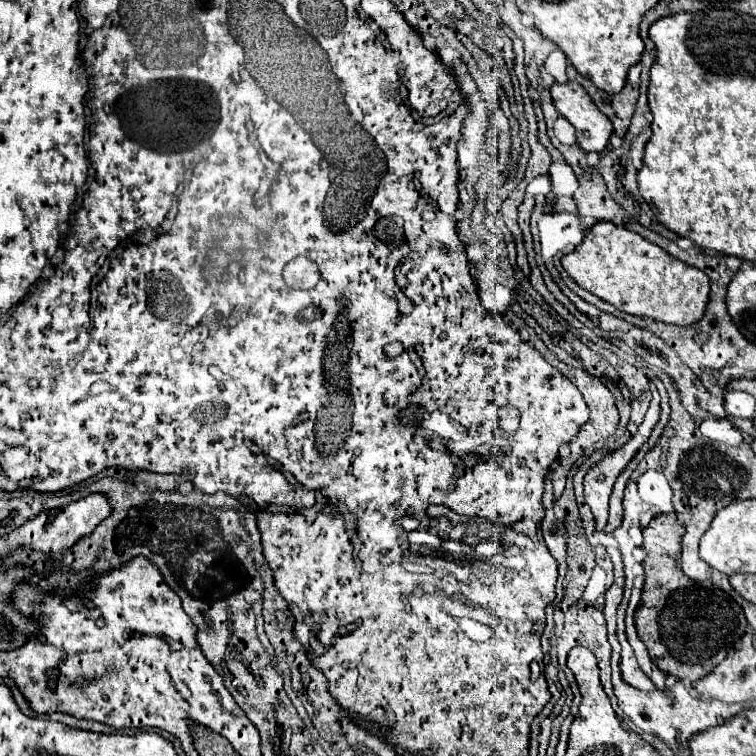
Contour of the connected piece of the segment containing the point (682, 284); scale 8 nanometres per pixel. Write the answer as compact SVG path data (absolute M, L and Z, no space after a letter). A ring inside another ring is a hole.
M612 222L594 224L582 244L562 258L562 266L578 286L634 316L688 326L704 316L708 304L710 278L702 270L688 266L640 234Z

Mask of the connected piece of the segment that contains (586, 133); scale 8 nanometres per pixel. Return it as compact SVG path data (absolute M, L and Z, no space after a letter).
M578 82L554 84L552 100L558 112L576 128L576 140L586 152L602 152L612 134L612 122L604 116Z

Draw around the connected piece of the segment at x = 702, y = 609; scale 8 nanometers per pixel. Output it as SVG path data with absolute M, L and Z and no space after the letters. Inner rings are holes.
M658 514L644 528L644 550L648 554L644 560L646 582L644 582L644 592L642 592L642 606L638 606L636 610L636 624L638 624L638 630L646 636L644 644L652 656L652 662L660 670L680 680L688 678L696 682L702 676L710 674L712 668L718 666L728 656L728 648L746 634L748 622L744 618L742 608L730 594L716 588L714 584L706 584L706 588L702 588L702 584L694 582L682 572L680 568L682 536L684 536L684 526L676 520L676 514Z

